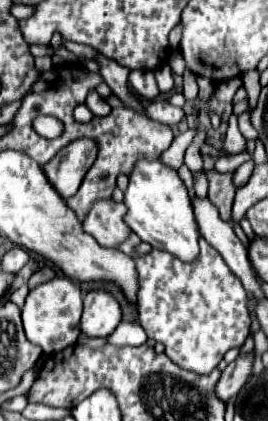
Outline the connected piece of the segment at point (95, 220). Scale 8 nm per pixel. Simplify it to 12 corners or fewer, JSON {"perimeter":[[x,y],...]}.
{"perimeter":[[97,201],[83,221],[99,245],[117,249],[131,233],[127,207]]}

